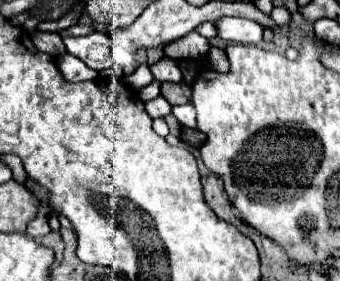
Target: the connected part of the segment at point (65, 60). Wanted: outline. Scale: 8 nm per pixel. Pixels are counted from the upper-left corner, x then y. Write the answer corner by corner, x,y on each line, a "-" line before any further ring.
63,54
57,60
57,68
63,74
63,78
69,82
85,82
85,80
95,80
99,76
99,72
91,70
87,64
83,64
83,60
71,54

